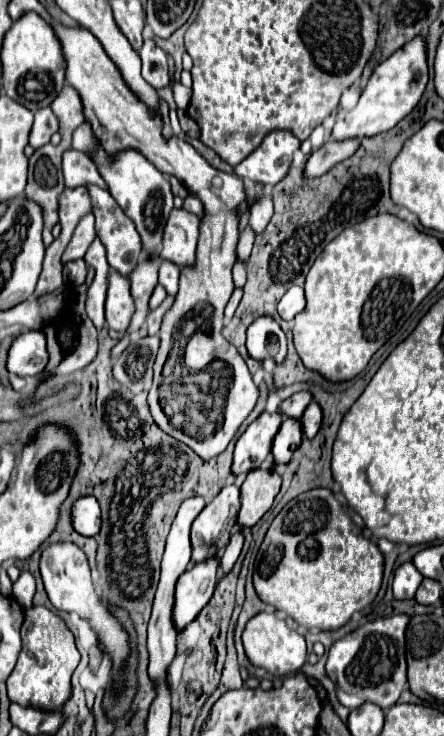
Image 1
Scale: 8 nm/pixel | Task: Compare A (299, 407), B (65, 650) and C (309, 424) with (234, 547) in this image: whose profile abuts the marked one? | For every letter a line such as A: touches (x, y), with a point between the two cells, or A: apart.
A: apart
B: apart
C: apart

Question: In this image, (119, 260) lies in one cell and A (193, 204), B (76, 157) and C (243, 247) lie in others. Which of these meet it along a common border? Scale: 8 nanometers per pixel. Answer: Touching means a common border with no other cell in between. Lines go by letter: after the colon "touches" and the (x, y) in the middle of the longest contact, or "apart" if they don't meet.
A: apart
B: touches (97, 185)
C: apart

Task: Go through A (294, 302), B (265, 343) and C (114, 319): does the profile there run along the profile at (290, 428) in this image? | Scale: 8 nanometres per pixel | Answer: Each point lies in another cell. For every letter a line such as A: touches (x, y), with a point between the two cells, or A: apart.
A: apart
B: apart
C: apart

